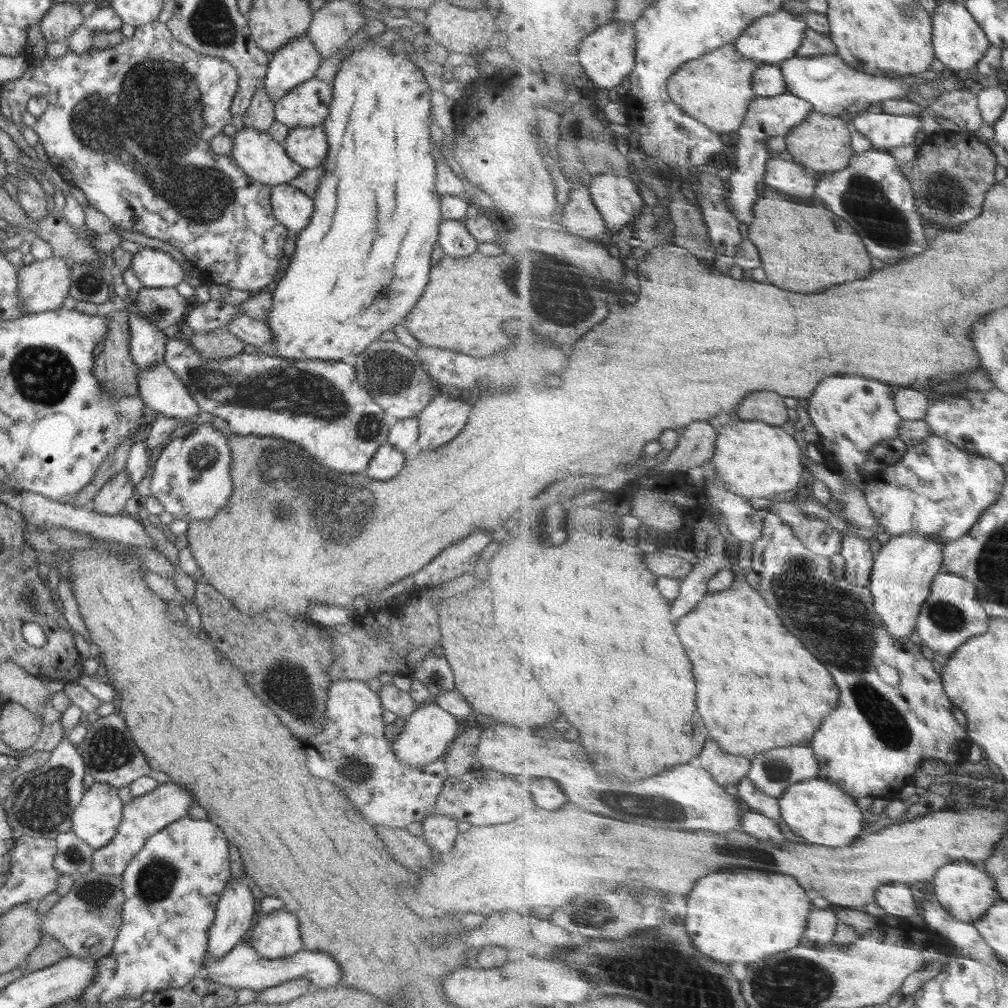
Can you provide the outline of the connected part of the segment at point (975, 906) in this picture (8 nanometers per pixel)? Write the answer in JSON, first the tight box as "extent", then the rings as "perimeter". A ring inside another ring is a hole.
{"extent":[933,862,1001,923],"perimeter":[[[958,862],[942,868],[933,880],[936,884],[937,900],[952,916],[962,921],[975,923],[1001,900],[998,884],[981,864]]]}

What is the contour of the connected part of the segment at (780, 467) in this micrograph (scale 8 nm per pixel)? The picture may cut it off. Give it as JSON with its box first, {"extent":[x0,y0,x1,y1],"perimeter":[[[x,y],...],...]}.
{"extent":[712,420,806,499],"perimeter":[[[742,420],[742,422],[724,421],[722,428],[718,429],[717,450],[712,462],[715,464],[720,475],[730,485],[730,491],[738,493],[746,498],[770,499],[776,494],[796,490],[802,484],[802,476],[806,472],[805,441],[799,435],[788,434],[784,427],[774,425],[766,421]]]}

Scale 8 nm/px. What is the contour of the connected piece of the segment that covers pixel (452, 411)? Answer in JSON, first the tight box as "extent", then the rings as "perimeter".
{"extent":[417,389,472,451],"perimeter":[[[439,389],[433,399],[417,416],[419,422],[418,445],[422,451],[431,451],[448,441],[466,426],[472,403],[462,400],[448,389]]]}

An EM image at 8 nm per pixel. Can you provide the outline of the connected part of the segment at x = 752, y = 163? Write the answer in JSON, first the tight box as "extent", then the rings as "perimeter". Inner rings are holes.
{"extent":[729,92,815,223],"perimeter":[[[788,92],[776,97],[757,97],[757,101],[751,106],[749,116],[741,131],[738,131],[739,142],[735,147],[736,168],[730,179],[729,200],[739,221],[750,223],[754,219],[755,206],[761,197],[760,192],[758,192],[758,184],[765,181],[767,166],[772,158],[772,150],[767,148],[767,140],[774,136],[787,138],[794,128],[806,122],[815,112],[814,105],[794,93]]]}

